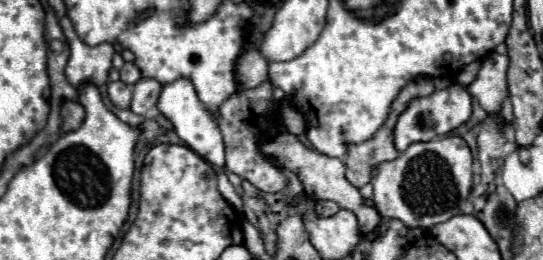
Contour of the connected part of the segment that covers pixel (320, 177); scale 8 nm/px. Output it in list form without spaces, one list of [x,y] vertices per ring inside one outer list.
[[[280,130],[280,134],[276,134],[270,142],[264,142],[264,154],[266,156],[272,156],[276,158],[276,164],[284,170],[294,170],[300,174],[304,186],[306,186],[306,196],[310,198],[316,198],[316,200],[334,200],[338,202],[340,208],[344,210],[350,210],[356,214],[358,218],[358,224],[360,224],[360,232],[362,234],[368,234],[372,232],[378,222],[380,222],[380,214],[376,208],[368,206],[360,194],[358,188],[354,188],[346,178],[344,178],[344,164],[342,160],[338,158],[330,158],[330,156],[324,156],[316,150],[310,150],[306,146],[300,144],[300,140],[296,136],[292,136],[288,130]]]

